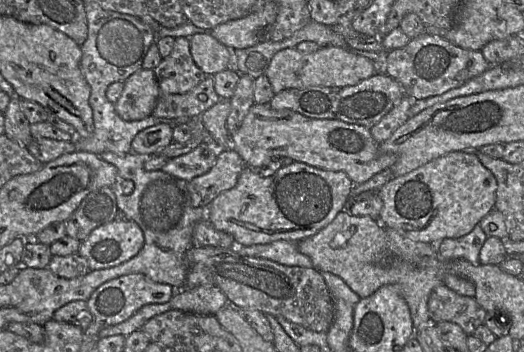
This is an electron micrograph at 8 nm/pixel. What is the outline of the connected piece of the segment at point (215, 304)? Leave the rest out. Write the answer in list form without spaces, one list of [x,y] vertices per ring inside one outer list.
[[[216,286],[182,287],[169,301],[171,308],[202,315],[214,315],[229,304],[227,297]]]

